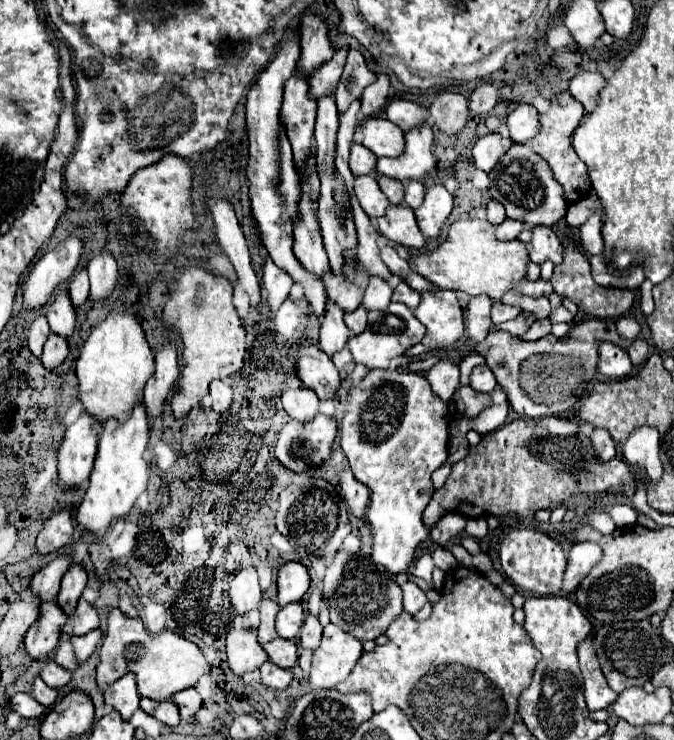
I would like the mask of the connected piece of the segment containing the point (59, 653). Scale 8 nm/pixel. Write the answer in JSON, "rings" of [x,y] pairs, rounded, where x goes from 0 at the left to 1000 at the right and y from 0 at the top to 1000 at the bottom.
{"rings":[[[91,868],[88,873],[85,873],[85,878],[82,878],[82,889],[79,889],[85,897],[91,897],[93,903],[99,903],[99,905],[114,905],[114,900],[117,900],[117,895],[114,895],[114,889],[111,889],[111,884],[108,884],[108,873],[105,873],[105,868]]]}

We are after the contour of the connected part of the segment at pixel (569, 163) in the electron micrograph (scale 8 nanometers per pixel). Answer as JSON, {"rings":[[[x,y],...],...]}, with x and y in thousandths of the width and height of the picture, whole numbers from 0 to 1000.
{"rings":[[[847,135],[841,143],[829,143],[826,138],[820,138],[815,151],[800,159],[803,162],[800,181],[782,192],[782,197],[788,203],[794,203],[803,214],[809,214],[815,219],[815,224],[818,224],[818,230],[823,235],[823,243],[835,251],[838,270],[844,276],[874,265],[874,259],[877,259],[877,246],[874,246],[874,238],[871,238],[871,224],[856,214],[856,208],[853,208],[853,203],[847,197],[847,184],[850,184],[853,173],[862,168],[865,154],[868,154],[868,149],[865,149],[865,143],[856,135]]]}

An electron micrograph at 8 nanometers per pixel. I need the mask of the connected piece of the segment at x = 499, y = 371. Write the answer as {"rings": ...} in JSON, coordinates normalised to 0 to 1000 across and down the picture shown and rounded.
{"rings":[[[877,430],[844,443],[835,457],[812,451],[797,462],[764,462],[755,449],[731,446],[714,465],[696,465],[678,478],[708,476],[731,500],[737,518],[749,527],[755,549],[770,562],[806,565],[847,557],[868,535],[871,519],[886,505],[886,473],[892,462],[912,462],[912,435]]]}

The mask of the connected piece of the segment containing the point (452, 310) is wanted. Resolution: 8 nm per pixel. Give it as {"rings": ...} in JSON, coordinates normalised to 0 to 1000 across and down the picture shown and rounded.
{"rings":[[[648,392],[648,395],[628,395],[625,411],[616,419],[619,432],[625,432],[634,443],[628,459],[610,468],[601,481],[613,484],[642,470],[672,468],[690,449],[687,422],[675,403],[672,392]]]}

